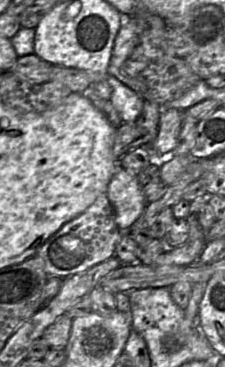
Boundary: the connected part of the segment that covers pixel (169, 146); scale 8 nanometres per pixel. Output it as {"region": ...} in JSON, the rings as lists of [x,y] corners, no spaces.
{"region":[[[163,109],[158,123],[157,136],[151,148],[161,154],[172,152],[177,146],[177,140],[184,118],[185,110]]]}

